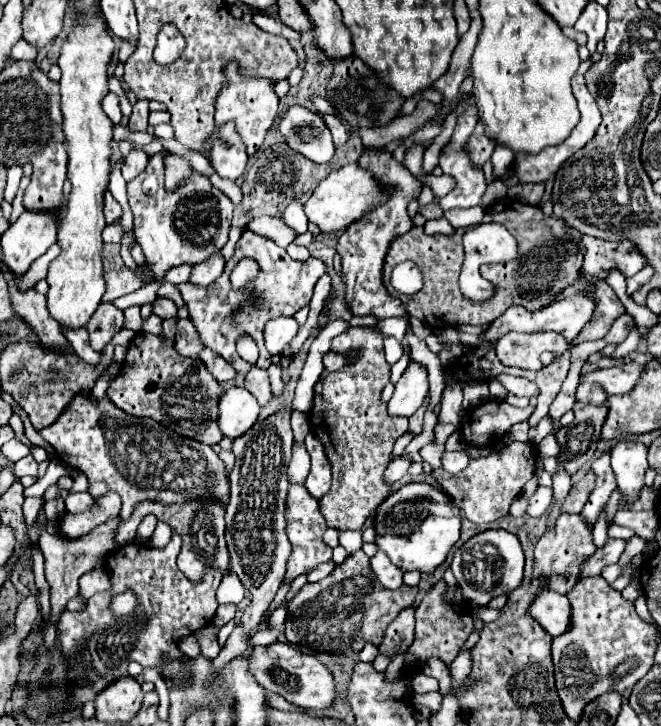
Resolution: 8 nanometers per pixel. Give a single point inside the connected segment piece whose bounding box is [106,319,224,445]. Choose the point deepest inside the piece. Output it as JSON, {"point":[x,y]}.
{"point":[154,382]}

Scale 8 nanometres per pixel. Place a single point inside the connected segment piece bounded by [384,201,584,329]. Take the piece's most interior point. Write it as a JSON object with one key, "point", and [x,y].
{"point":[550,253]}

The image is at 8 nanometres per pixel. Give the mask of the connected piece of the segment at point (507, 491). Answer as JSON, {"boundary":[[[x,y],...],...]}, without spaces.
{"boundary":[[[514,441],[502,453],[480,457],[456,475],[440,467],[432,471],[432,477],[452,497],[452,501],[458,505],[464,517],[480,525],[480,523],[492,523],[496,519],[506,517],[510,503],[514,501],[514,497],[520,495],[522,487],[530,481],[530,477],[534,475],[534,469],[536,469],[536,455],[534,455],[532,445]]]}

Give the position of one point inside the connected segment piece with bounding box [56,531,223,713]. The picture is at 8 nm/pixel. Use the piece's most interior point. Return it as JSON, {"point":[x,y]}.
{"point":[98,646]}

